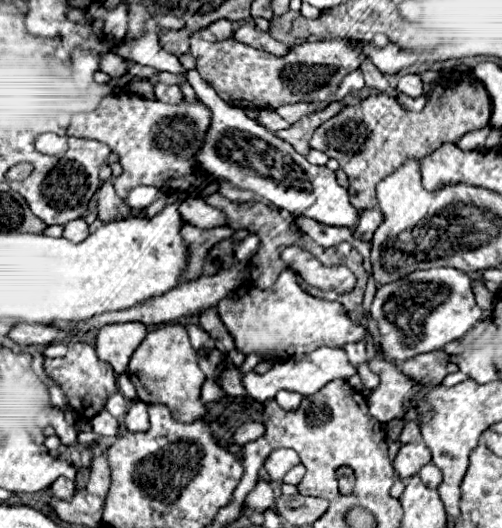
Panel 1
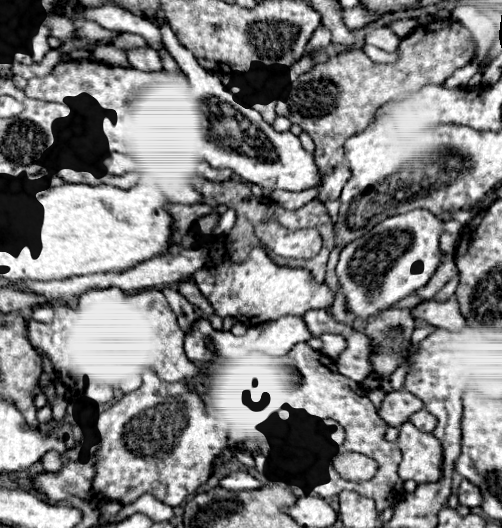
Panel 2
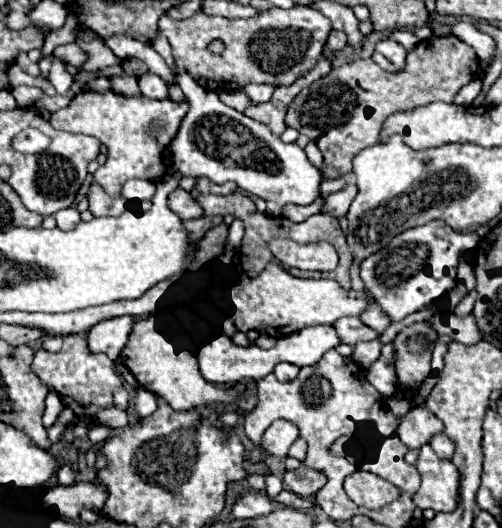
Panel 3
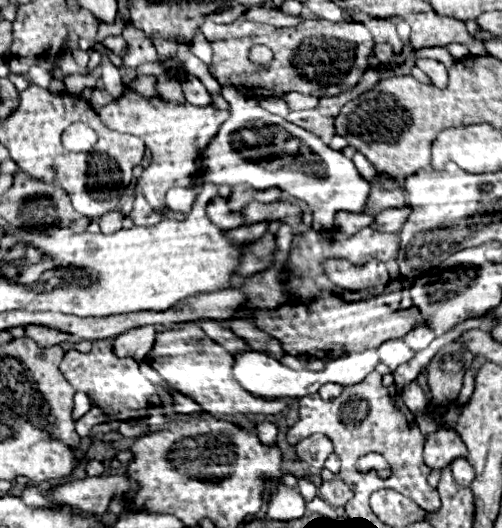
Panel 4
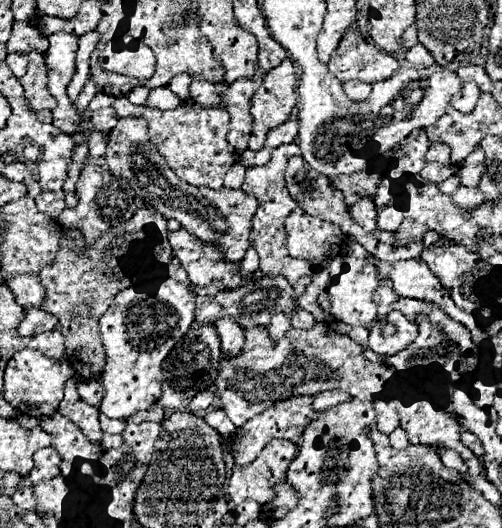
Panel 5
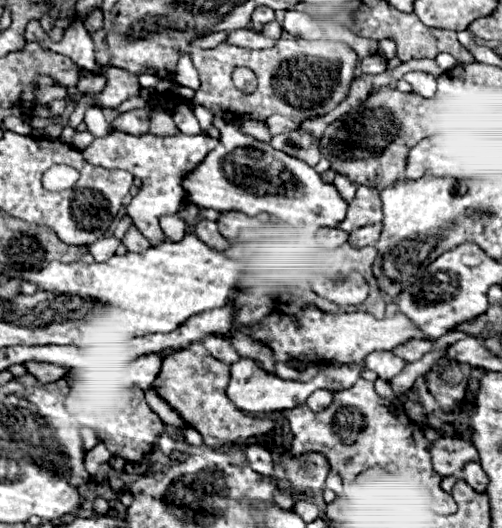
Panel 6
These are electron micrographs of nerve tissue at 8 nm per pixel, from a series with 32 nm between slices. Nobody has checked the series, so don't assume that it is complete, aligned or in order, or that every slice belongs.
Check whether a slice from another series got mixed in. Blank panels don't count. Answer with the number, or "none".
5

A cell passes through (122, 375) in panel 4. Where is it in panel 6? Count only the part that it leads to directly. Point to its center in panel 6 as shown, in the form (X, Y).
(129, 429)

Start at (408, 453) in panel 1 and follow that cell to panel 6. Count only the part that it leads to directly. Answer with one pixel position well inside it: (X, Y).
(448, 455)

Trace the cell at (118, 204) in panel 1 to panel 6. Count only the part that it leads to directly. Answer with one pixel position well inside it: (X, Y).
(134, 241)

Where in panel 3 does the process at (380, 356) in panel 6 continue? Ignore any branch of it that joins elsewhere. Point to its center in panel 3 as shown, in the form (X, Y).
(351, 330)

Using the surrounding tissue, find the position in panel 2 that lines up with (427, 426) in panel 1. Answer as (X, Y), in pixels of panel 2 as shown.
(410, 376)

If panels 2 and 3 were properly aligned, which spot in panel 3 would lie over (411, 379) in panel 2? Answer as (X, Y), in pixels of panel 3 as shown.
(434, 396)

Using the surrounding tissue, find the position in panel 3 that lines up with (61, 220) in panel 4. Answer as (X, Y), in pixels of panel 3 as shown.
(15, 218)

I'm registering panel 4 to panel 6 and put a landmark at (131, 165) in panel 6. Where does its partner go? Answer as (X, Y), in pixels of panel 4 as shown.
(144, 134)

